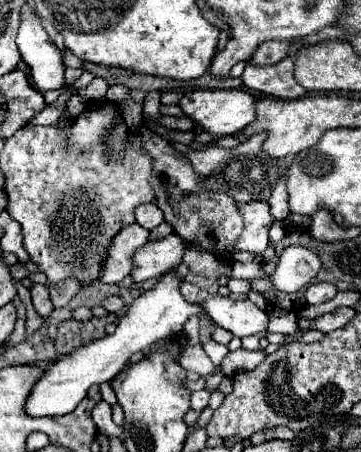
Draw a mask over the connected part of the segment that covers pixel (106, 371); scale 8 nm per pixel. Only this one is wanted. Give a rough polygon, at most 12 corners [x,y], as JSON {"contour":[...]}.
{"contour":[[174,270],[138,296],[114,334],[56,358],[32,386],[28,416],[72,412],[92,384],[112,380],[134,352],[176,338],[200,315]]}

